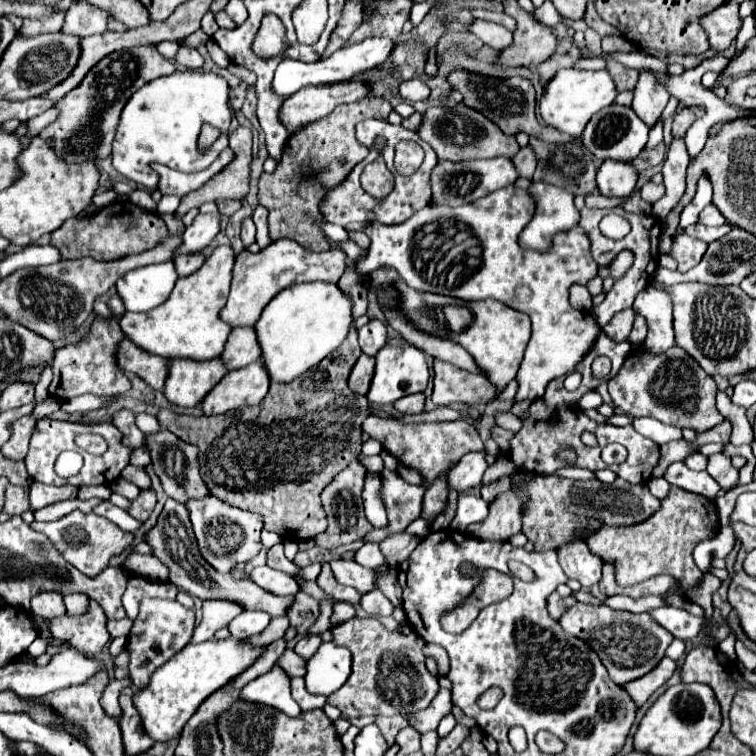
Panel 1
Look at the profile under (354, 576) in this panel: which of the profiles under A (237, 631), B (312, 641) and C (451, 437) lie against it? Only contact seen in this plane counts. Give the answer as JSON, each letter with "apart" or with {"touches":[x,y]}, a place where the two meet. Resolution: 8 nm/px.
{"A":"apart","B":"apart","C":"apart"}

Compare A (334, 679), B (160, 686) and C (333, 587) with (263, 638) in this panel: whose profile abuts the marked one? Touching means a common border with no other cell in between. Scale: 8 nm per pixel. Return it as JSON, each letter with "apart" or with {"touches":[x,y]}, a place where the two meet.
{"A":"apart","B":{"touches":[254,644]},"C":"apart"}

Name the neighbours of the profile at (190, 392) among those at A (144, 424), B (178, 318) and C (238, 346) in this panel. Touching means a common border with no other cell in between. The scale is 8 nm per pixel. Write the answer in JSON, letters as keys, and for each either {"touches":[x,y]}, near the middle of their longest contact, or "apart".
{"A":"apart","B":{"touches":[195,359]},"C":{"touches":[224,363]}}

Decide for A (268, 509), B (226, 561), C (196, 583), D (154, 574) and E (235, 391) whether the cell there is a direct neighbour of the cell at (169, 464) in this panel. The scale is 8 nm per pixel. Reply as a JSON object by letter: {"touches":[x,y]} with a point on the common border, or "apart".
{"A":{"touches":[197,455]},"B":{"touches":[197,498]},"C":{"touches":[177,500]},"D":"apart","E":"apart"}

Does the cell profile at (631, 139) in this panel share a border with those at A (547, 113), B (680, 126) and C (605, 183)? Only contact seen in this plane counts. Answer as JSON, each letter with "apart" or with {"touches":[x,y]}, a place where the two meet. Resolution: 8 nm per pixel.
{"A":{"touches":[593,116]},"B":"apart","C":{"touches":[618,160]}}

